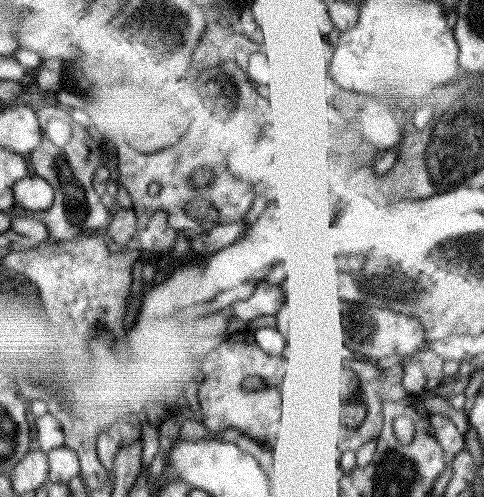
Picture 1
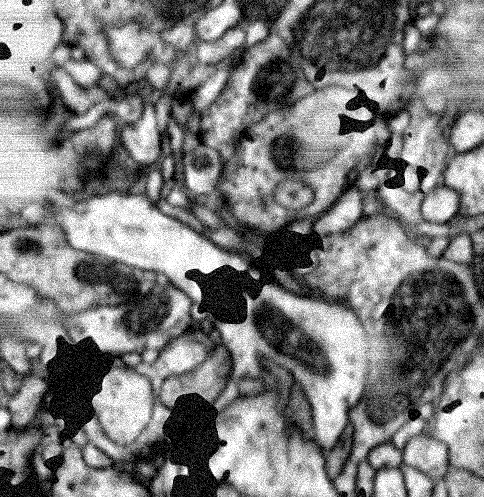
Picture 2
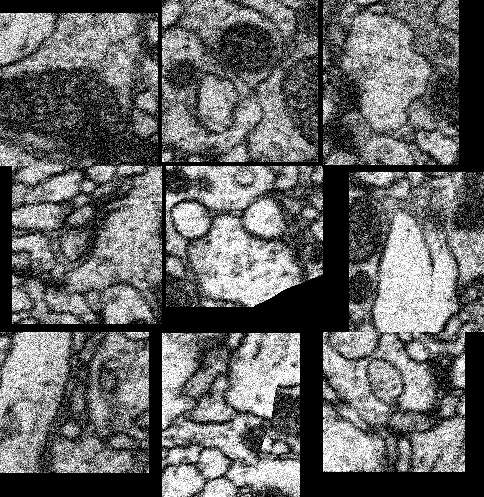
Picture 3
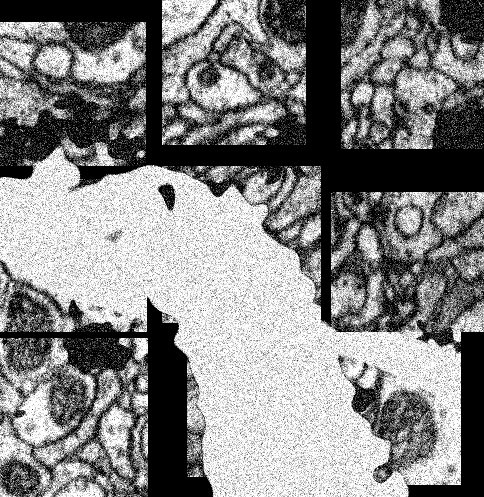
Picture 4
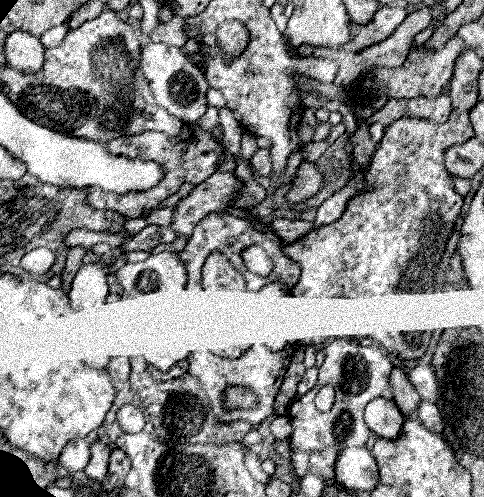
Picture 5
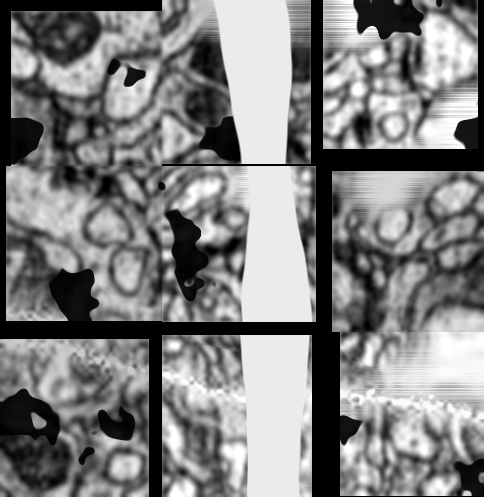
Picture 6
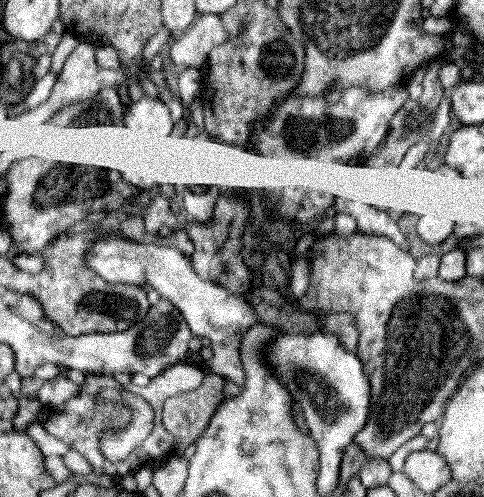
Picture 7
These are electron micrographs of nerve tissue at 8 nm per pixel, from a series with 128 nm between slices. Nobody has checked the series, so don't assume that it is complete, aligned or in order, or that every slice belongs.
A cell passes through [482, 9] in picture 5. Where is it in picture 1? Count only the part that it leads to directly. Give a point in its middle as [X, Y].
[127, 465]

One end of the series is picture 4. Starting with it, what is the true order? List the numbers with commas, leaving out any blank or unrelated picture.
4, 6, 5, 1, 3, 2, 7

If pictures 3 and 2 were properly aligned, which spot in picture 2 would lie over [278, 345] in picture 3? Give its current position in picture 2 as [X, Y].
[289, 364]

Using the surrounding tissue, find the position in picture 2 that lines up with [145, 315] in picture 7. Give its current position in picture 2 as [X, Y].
[151, 285]

